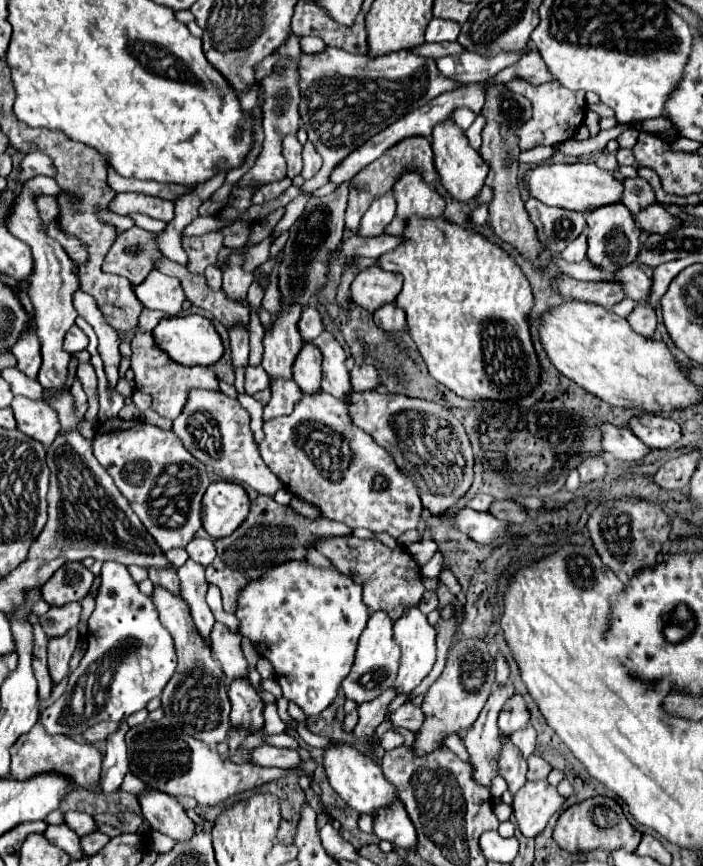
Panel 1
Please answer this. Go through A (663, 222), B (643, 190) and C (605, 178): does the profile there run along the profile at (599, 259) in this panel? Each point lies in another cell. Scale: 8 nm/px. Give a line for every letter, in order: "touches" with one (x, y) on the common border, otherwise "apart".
A: touches (637, 224)
B: touches (628, 208)
C: touches (602, 206)

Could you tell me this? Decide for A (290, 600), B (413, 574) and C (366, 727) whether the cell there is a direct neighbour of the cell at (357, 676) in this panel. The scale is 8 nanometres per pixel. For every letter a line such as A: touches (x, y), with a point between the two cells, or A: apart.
A: touches (356, 650)
B: touches (385, 612)
C: touches (376, 696)

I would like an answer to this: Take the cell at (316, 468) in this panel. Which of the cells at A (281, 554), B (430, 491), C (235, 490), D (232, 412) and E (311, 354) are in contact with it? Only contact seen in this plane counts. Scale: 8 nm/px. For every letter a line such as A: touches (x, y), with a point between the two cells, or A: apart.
A: touches (337, 521)
B: touches (387, 452)
C: apart
D: touches (268, 466)
E: touches (311, 393)

